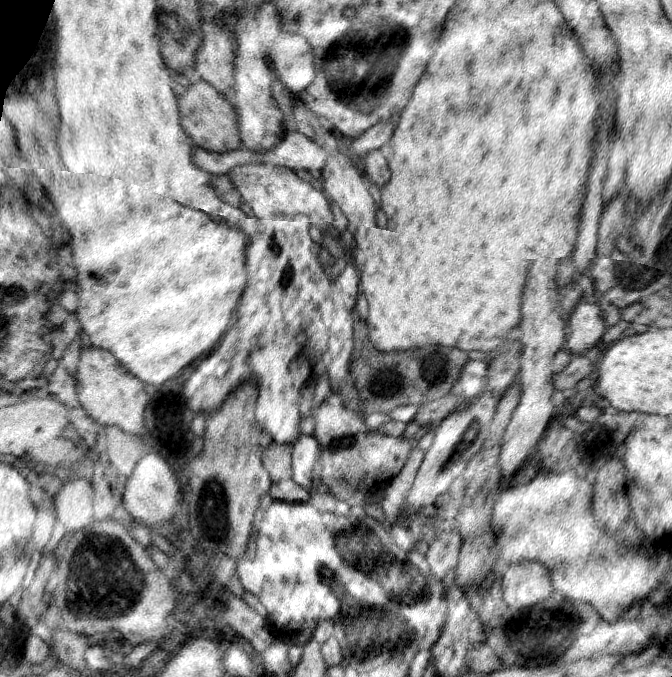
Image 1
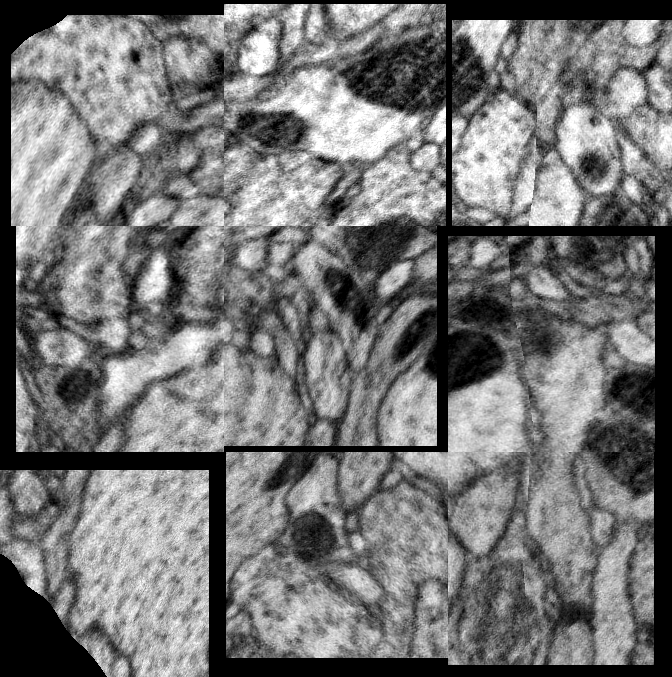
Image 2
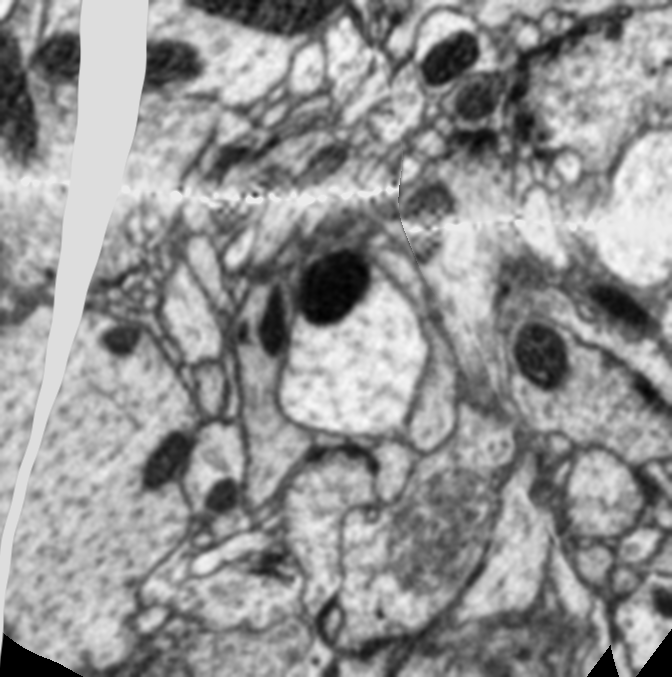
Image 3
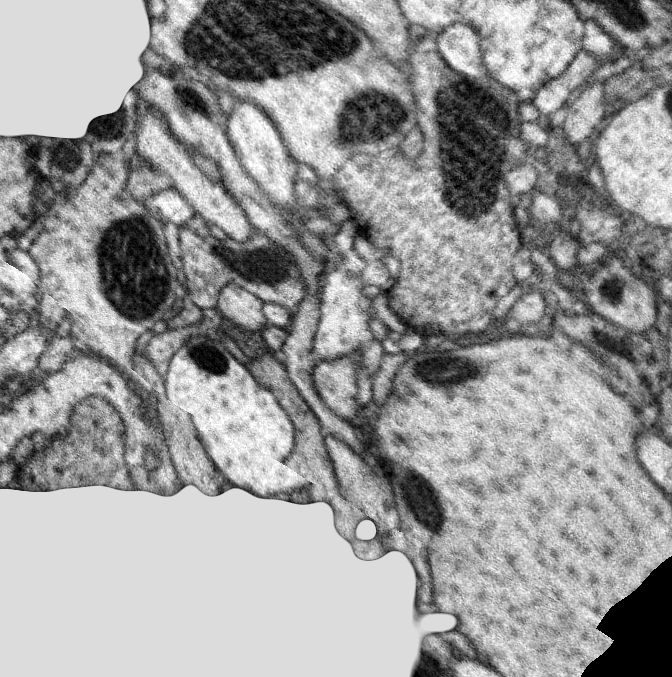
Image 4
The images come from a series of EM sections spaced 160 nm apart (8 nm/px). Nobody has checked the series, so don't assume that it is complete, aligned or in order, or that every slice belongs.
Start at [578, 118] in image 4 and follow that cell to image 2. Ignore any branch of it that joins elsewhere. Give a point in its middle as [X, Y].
[112, 181]

